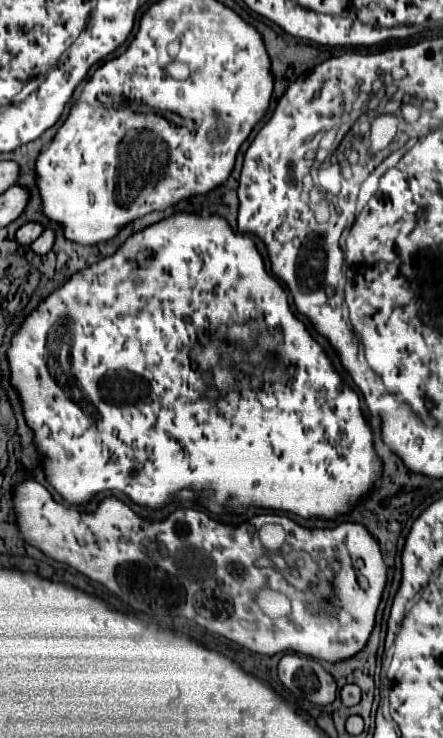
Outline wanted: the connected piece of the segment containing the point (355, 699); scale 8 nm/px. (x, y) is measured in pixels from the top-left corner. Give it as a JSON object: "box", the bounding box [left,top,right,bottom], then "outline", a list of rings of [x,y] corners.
{"box":[341,685,361,707],"outline":[[[345,685],[345,687],[341,689],[341,701],[343,701],[343,705],[347,705],[347,707],[357,705],[357,703],[361,701],[361,691],[359,691],[359,687],[357,687],[357,685]]]}

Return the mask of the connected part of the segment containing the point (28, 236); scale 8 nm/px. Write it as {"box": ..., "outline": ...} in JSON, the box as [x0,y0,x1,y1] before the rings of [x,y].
{"box":[17,223,43,245],"outline":[[[25,223],[25,225],[17,231],[17,241],[19,241],[21,245],[31,245],[41,233],[43,233],[43,225],[41,225],[41,223]]]}

